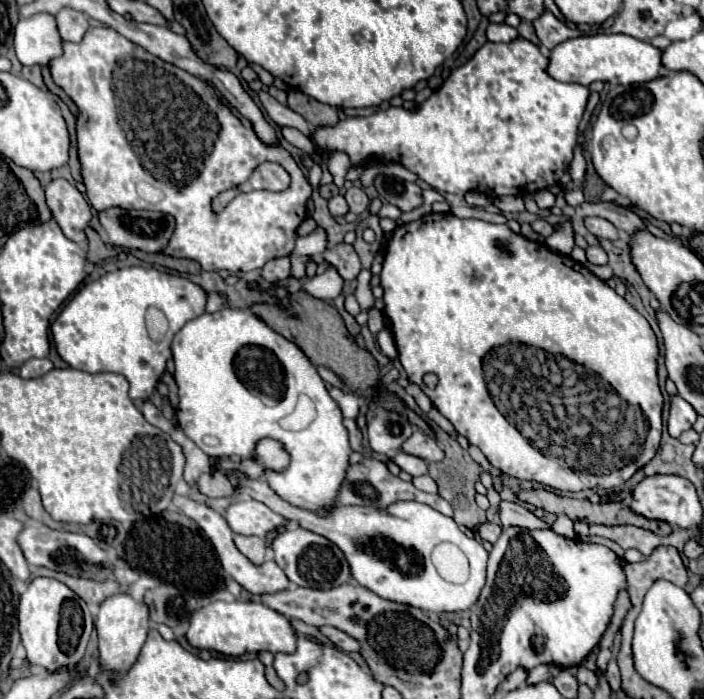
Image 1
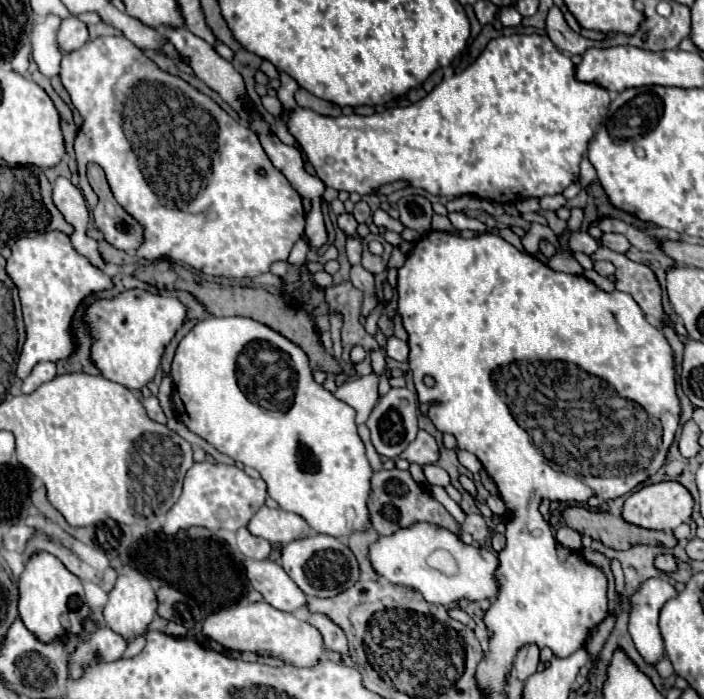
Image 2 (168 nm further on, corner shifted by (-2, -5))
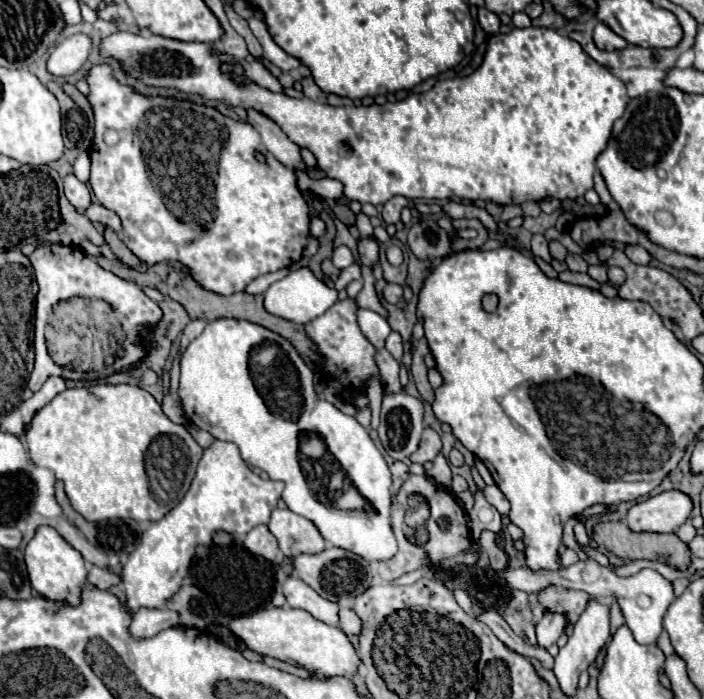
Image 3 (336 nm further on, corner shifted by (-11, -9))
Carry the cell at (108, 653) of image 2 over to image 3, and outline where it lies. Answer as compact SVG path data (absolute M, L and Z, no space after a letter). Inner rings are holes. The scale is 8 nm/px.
M166 607L156 611L138 611L130 623L130 635L134 639L148 639L174 625L178 625L178 615Z

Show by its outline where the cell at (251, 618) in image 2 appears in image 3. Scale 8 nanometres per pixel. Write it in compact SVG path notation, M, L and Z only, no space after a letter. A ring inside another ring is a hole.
M288 605L286 607L266 607L252 615L230 621L228 629L232 631L232 635L242 639L248 649L252 649L260 655L268 655L268 657L304 667L310 673L318 673L324 677L336 677L336 675L350 677L356 673L358 655L356 655L352 643L348 641L348 637L338 627L320 623L306 611L292 609Z

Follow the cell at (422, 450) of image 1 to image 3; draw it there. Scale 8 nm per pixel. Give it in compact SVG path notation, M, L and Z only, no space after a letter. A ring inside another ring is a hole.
M426 427L424 433L422 433L420 447L418 447L418 451L410 457L410 461L412 461L412 463L434 461L434 457L436 457L440 451L442 451L442 439L440 439L440 435L438 435L434 429Z

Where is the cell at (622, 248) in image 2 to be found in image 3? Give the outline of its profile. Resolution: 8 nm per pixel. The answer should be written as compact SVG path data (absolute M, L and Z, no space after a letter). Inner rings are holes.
M626 245L624 253L628 255L628 259L632 263L638 263L638 265L646 265L650 261L648 251L644 251L644 247L640 247L640 245Z

